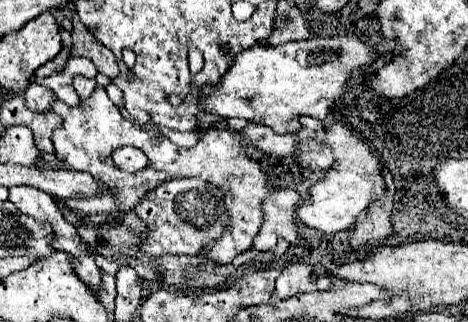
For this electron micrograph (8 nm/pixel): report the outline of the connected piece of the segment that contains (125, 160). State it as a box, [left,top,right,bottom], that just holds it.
[112,147,146,173]

